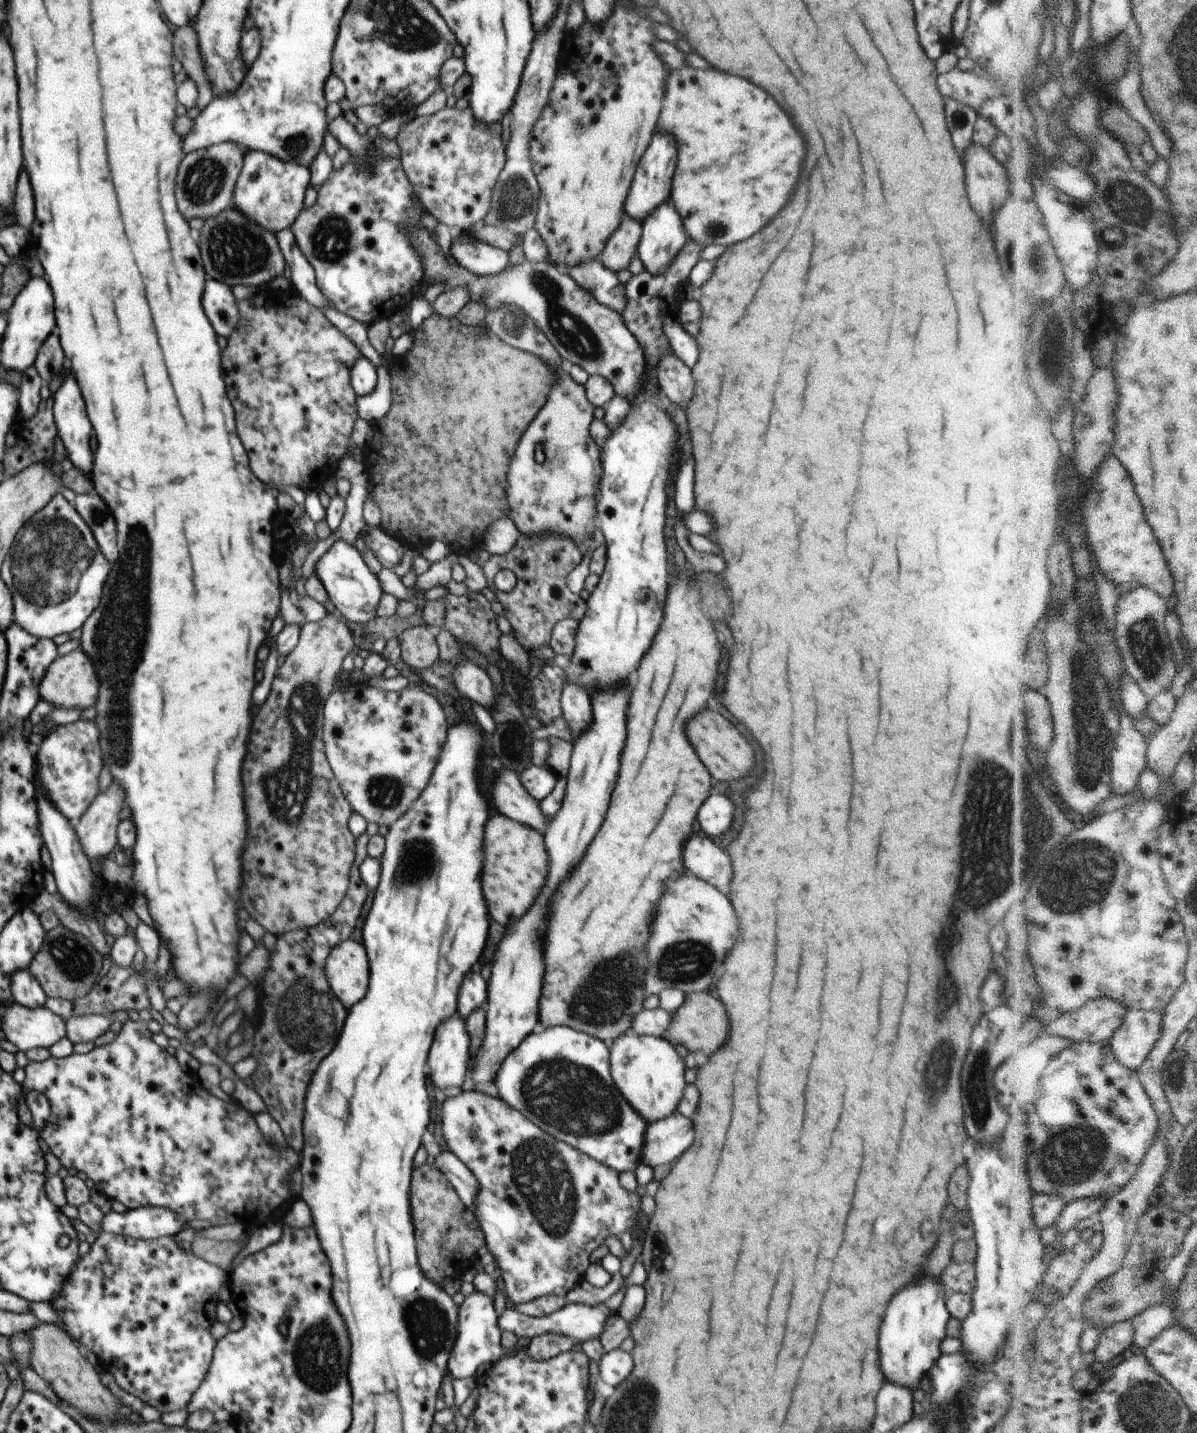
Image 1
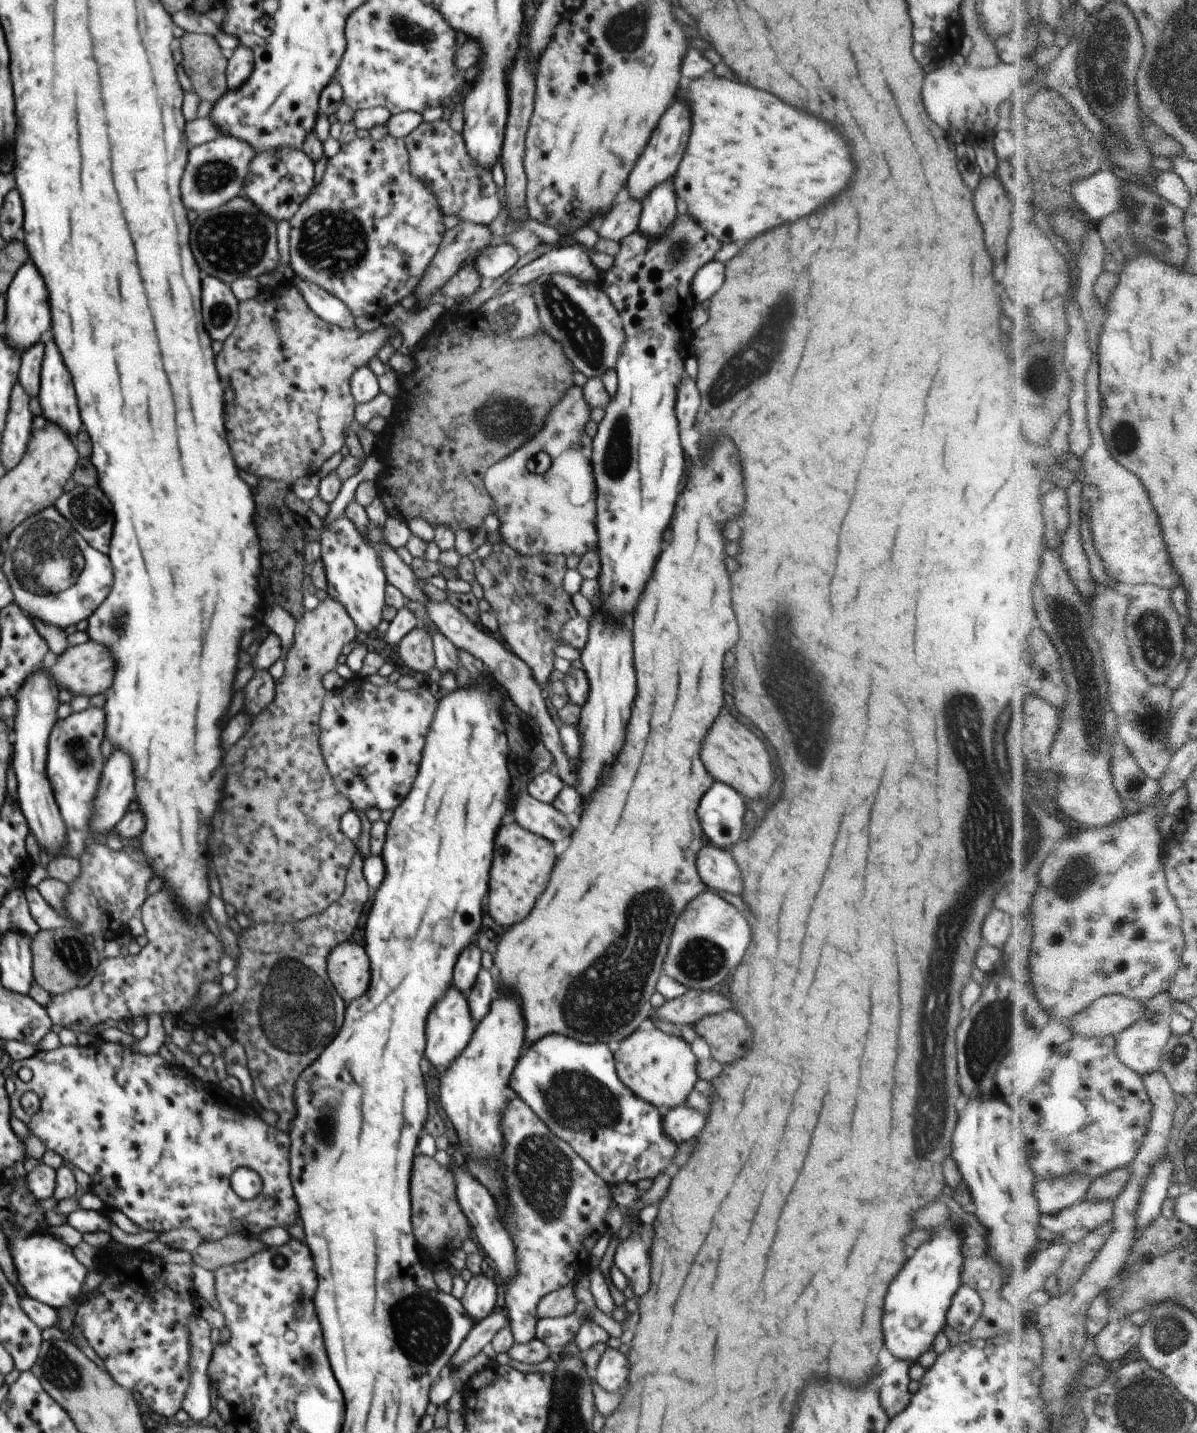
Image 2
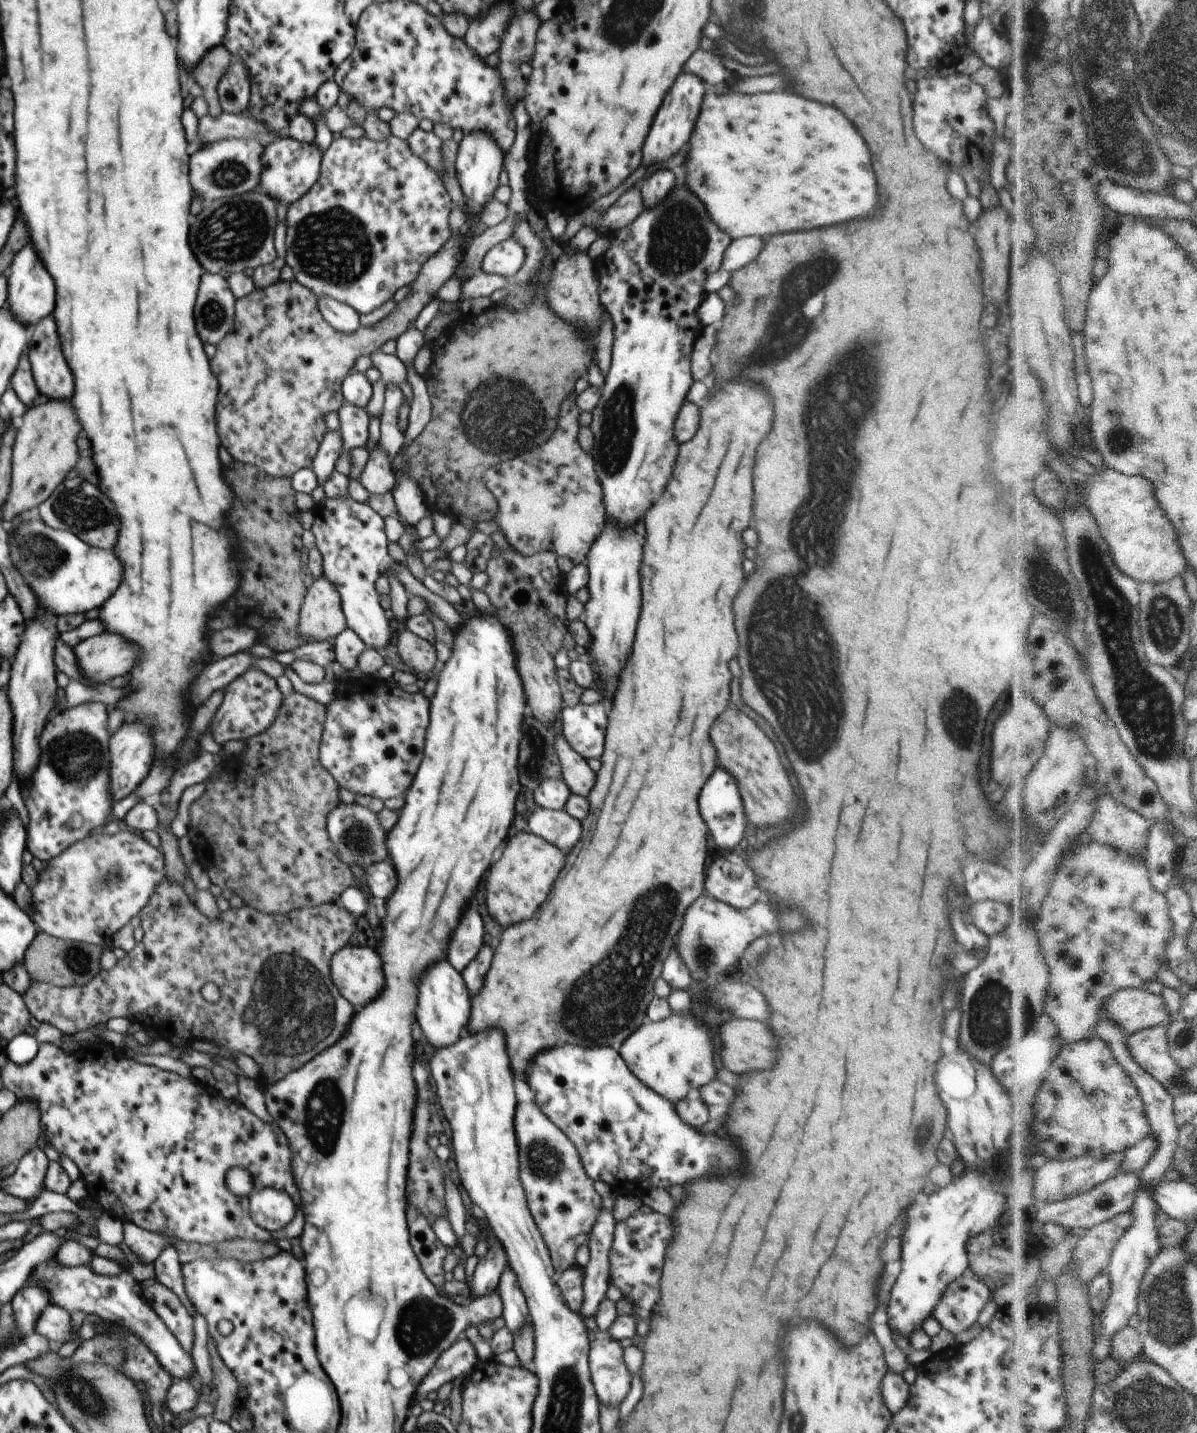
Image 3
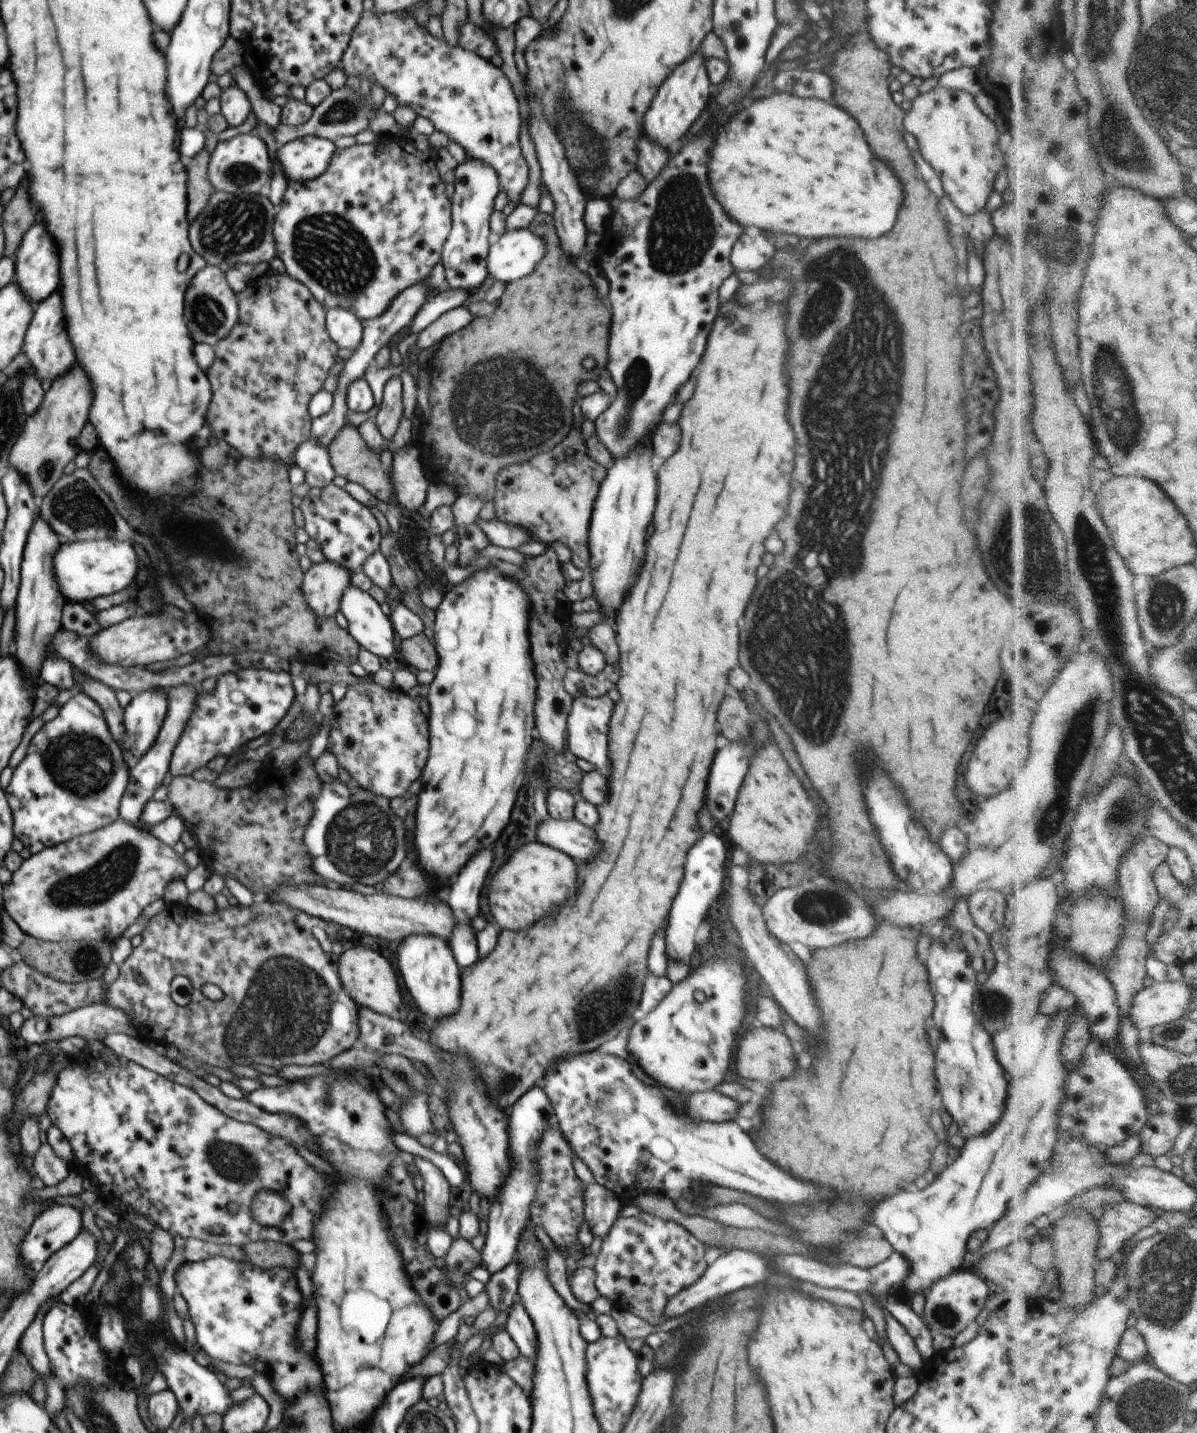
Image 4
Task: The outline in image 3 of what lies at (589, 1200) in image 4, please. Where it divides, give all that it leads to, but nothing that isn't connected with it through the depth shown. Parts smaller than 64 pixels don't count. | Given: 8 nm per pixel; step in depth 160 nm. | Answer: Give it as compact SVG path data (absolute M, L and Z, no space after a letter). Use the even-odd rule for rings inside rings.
M601 1208L596 1224L592 1227L589 1236L589 1263L582 1269L583 1301L578 1313L583 1321L592 1318L597 1313L597 1308L605 1298L609 1287L609 1252L613 1241L613 1234L617 1222L612 1212Z

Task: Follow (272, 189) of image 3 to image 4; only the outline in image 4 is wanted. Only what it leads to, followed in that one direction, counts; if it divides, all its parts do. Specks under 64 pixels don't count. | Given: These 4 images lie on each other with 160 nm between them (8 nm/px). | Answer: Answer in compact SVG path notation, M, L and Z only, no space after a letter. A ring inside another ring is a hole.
M306 135L279 147L276 160L280 162L288 183L304 183L318 178L328 168L337 147L333 141Z

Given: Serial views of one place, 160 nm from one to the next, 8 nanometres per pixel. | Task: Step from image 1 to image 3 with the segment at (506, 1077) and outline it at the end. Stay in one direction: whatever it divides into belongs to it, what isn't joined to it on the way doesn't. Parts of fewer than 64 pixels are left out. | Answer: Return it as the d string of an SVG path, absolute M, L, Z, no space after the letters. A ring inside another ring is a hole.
M564 1044L548 1048L534 1056L525 1075L528 1086L534 1092L533 1102L572 1141L587 1175L594 1182L606 1182L617 1195L634 1195L636 1190L647 1192L652 1187L668 1188L674 1184L686 1184L702 1176L702 1166L704 1176L714 1176L716 1162L718 1174L740 1170L740 1152L726 1136L704 1136L702 1146L702 1134L690 1128L676 1114L672 1102L642 1084L613 1047L588 1048Z

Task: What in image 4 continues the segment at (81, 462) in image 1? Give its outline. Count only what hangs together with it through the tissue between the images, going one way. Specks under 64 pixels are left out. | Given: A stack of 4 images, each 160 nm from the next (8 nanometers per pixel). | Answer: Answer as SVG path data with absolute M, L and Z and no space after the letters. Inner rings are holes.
M54 292L48 300L43 300L35 305L22 350L30 360L35 375L40 381L50 380L50 378L54 380L54 378L66 374L72 368L72 364L76 362L72 344L68 340L66 326L64 326L64 310L62 310L60 292Z

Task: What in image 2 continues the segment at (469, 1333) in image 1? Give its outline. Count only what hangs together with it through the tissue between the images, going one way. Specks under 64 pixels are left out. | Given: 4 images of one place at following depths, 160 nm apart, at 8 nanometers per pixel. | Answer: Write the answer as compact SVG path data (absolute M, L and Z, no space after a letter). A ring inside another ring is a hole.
M485 1270L472 1276L466 1284L466 1292L461 1302L474 1324L501 1307L501 1292L494 1278L486 1276ZM577 1301L571 1314L564 1317L540 1318L536 1324L535 1336L550 1348L552 1354L556 1354L568 1342L575 1341L580 1327L588 1323L588 1320L598 1324L610 1337L620 1338L625 1334L622 1322L616 1322L597 1306L586 1306Z

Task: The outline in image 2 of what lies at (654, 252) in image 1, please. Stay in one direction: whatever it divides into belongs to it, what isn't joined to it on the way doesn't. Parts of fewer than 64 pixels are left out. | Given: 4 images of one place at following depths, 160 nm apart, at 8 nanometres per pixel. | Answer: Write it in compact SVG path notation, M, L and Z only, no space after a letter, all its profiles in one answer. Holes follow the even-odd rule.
M673 178L656 184L641 202L641 216L637 230L650 240L662 236L681 213L677 196Z

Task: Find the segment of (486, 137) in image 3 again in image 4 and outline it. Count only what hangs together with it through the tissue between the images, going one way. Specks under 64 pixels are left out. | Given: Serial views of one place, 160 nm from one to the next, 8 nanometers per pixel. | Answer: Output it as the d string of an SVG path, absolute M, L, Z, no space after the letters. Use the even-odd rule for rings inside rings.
M466 157L454 169L454 194L451 198L452 228L444 241L441 260L446 282L452 289L466 289L469 294L478 290L488 277L487 254L491 245L489 218L493 213L494 198L501 190L495 168L480 159Z

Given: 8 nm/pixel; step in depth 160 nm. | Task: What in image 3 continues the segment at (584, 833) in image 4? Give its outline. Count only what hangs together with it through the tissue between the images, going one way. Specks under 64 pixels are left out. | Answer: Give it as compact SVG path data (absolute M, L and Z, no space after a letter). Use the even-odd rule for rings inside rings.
M537 806L528 818L528 832L555 844L564 854L580 840L582 828L576 818L564 809L552 810Z

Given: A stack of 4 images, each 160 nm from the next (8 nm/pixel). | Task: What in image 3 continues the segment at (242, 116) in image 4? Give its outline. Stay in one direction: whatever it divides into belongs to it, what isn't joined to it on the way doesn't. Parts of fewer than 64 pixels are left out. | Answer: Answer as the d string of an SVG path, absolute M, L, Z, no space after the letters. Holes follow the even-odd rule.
M233 59L217 84L221 109L228 114L243 113L251 95L251 75L243 61Z

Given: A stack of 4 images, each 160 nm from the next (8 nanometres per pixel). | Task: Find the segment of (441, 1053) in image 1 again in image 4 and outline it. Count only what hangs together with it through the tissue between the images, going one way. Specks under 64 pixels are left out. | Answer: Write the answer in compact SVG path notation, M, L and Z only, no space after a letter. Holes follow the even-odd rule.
M414 934L398 950L398 968L404 976L418 1012L428 1020L440 1020L460 1010L460 968L442 940L426 934Z

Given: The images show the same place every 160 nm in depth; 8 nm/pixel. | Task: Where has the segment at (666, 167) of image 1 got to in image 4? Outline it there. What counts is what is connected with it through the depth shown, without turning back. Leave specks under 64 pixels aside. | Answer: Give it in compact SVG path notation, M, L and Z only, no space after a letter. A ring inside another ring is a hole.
M698 51L679 64L659 86L659 91L652 99L650 108L643 118L642 132L645 133L645 137L667 150L672 150L678 143L683 142L690 126L707 108L711 96L710 84L705 57Z

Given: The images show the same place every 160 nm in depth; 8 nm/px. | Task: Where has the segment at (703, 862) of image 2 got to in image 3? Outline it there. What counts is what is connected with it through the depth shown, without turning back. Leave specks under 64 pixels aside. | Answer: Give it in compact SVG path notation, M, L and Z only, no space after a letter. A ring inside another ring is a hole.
M734 852L716 858L706 870L705 892L710 896L740 908L754 902L754 872Z

